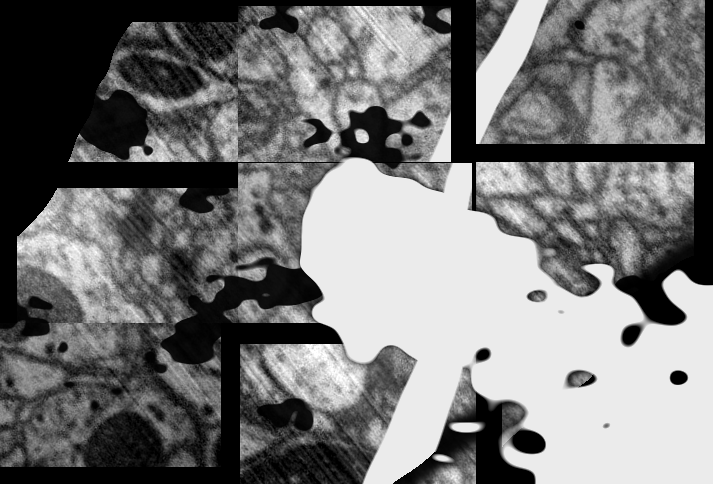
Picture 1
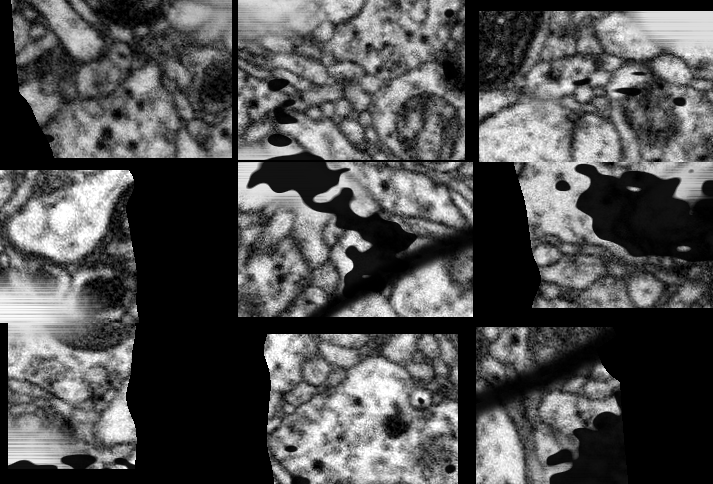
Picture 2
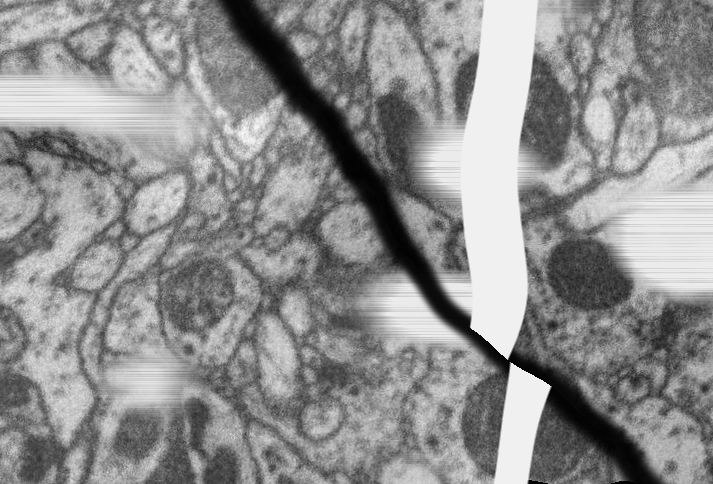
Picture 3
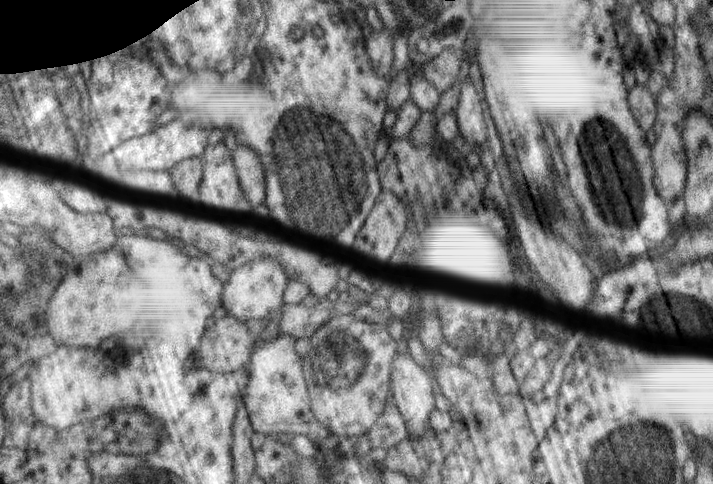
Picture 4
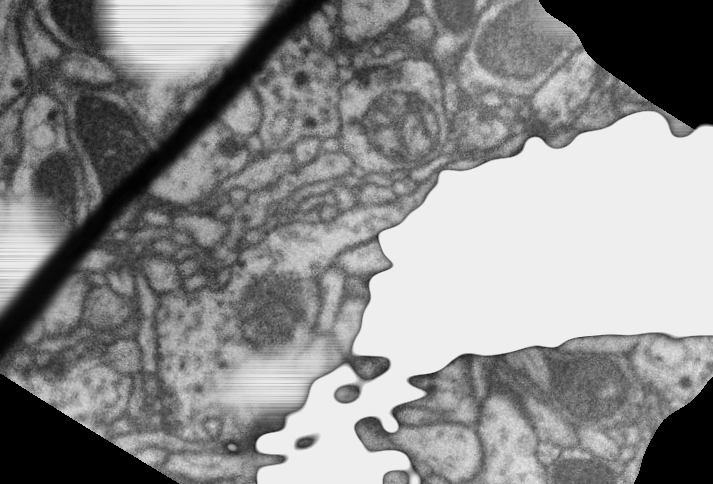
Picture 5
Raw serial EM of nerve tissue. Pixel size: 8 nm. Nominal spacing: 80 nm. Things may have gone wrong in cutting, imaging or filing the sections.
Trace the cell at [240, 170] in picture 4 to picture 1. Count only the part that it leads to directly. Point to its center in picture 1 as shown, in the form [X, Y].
[518, 215]

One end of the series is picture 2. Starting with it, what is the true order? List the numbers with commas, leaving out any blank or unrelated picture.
2, 5, 1, 3, 4

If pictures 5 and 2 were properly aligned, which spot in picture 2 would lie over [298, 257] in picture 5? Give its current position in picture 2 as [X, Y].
[262, 114]

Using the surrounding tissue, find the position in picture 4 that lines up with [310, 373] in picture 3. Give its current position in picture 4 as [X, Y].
[449, 426]

